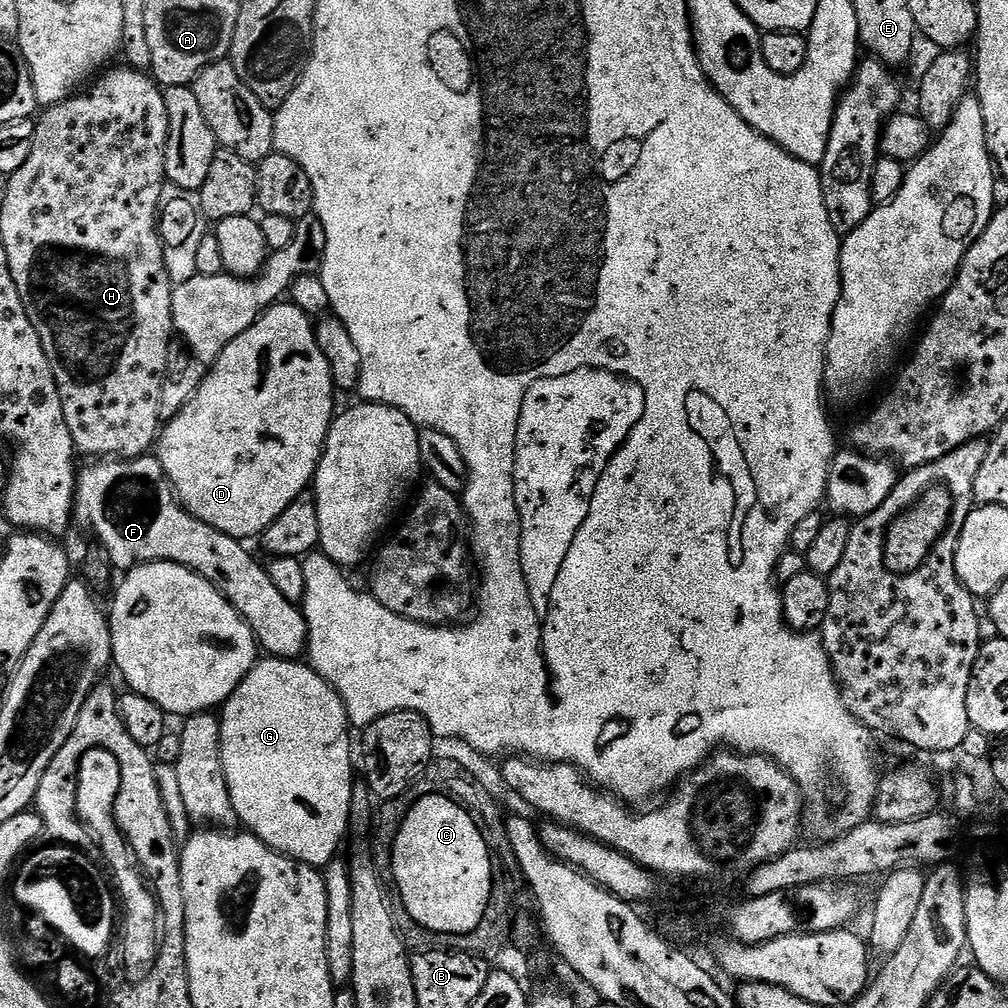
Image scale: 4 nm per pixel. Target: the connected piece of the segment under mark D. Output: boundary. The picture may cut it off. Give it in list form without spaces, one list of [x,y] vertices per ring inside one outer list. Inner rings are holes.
[[[291,302],[273,304],[260,314],[255,324],[250,325],[246,331],[238,334],[238,338],[234,338],[224,347],[211,367],[207,369],[194,398],[190,398],[190,402],[182,406],[180,413],[161,427],[160,435],[154,445],[154,455],[168,476],[168,483],[172,485],[176,499],[183,504],[186,511],[194,514],[194,518],[206,522],[206,526],[214,526],[214,530],[222,530],[222,534],[230,534],[235,540],[244,542],[247,541],[247,536],[259,537],[268,529],[270,522],[274,522],[274,518],[278,518],[278,514],[282,514],[282,510],[286,510],[286,506],[290,506],[290,502],[294,502],[298,494],[309,491],[310,485],[315,481],[316,468],[320,465],[324,443],[334,413],[337,411],[332,392],[334,393],[334,385],[330,374],[330,362],[326,362],[326,354],[318,350],[313,317]]]

